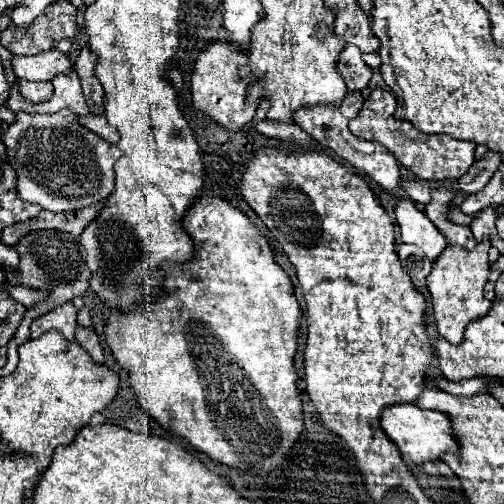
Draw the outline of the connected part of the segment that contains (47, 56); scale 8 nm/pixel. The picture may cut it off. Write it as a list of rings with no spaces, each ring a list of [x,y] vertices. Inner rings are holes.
[[[46,50],[36,56],[14,56],[12,70],[22,80],[52,80],[58,74],[74,72],[74,62],[60,50]]]

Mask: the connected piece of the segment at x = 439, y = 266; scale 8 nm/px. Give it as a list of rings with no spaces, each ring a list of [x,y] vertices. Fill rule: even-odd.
[[[484,240],[474,248],[474,252],[462,252],[462,248],[446,248],[442,256],[434,262],[434,268],[428,276],[428,290],[432,294],[432,310],[436,328],[442,338],[450,344],[460,344],[464,340],[464,330],[472,320],[478,320],[490,312],[492,302],[484,298],[484,284],[490,276],[488,264],[490,242]]]

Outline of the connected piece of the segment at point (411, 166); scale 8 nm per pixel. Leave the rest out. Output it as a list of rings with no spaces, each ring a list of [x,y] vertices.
[[[381,89],[372,91],[358,116],[350,120],[350,132],[364,140],[384,144],[384,148],[396,156],[398,164],[414,172],[420,180],[458,180],[468,172],[468,168],[474,164],[474,144],[466,144],[464,140],[456,140],[452,136],[426,136],[418,132],[410,122],[395,118],[396,107],[397,101],[393,94]]]

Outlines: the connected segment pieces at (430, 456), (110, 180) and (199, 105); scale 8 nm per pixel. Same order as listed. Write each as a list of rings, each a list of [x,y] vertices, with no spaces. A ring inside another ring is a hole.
[[[398,404],[390,406],[384,410],[380,426],[384,428],[386,436],[400,448],[402,456],[412,460],[414,464],[424,464],[424,462],[440,462],[440,456],[446,452],[458,452],[460,444],[458,438],[452,434],[452,418],[440,410],[422,410],[414,404]]]
[[[60,110],[56,114],[26,114],[18,112],[16,122],[4,132],[2,142],[6,144],[6,154],[10,166],[16,170],[18,176],[18,194],[26,202],[36,202],[44,210],[50,212],[72,212],[92,206],[114,190],[114,160],[122,156],[122,150],[106,140],[98,138],[90,130],[82,128],[76,122],[76,116],[70,110]]]
[[[216,40],[202,50],[196,60],[196,68],[192,72],[192,104],[198,112],[210,116],[214,122],[224,126],[226,130],[238,132],[248,126],[254,118],[256,106],[248,106],[246,100],[246,86],[250,84],[250,76],[242,78],[238,74],[240,66],[246,66],[246,54],[238,52],[234,44],[226,40]]]

